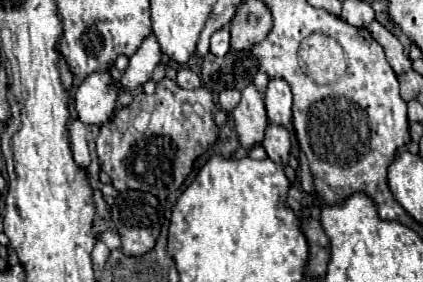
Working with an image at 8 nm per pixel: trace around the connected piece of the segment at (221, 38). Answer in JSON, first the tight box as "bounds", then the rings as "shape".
{"bounds":[211,29,229,57],"shape":[[[219,29],[211,37],[211,53],[217,57],[223,57],[229,51],[229,31]]]}

